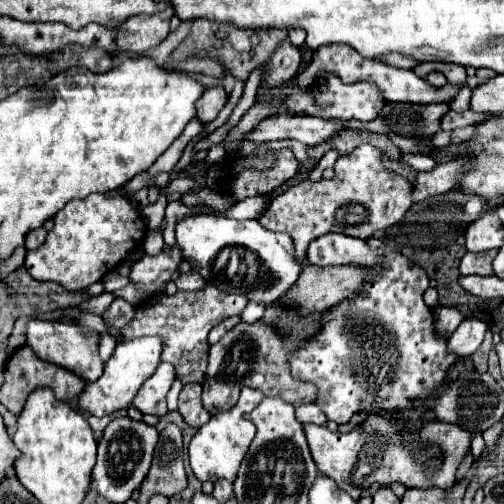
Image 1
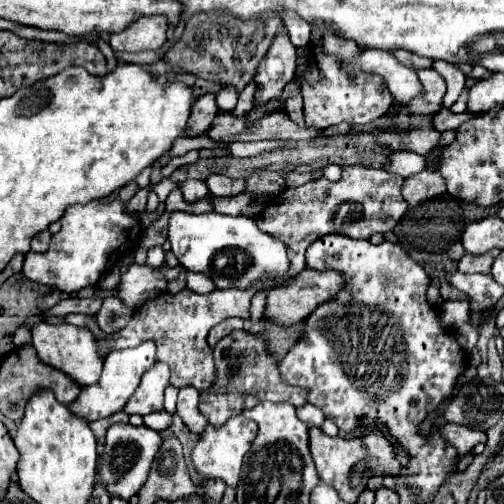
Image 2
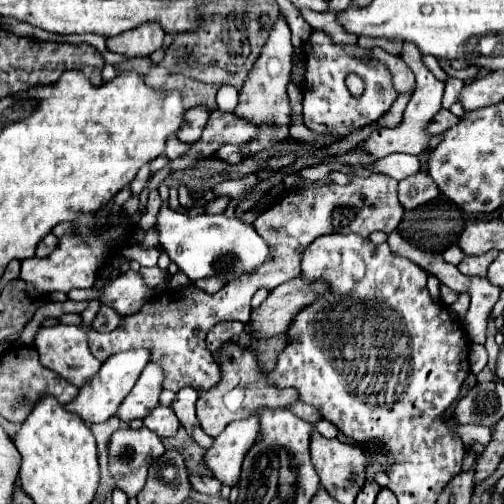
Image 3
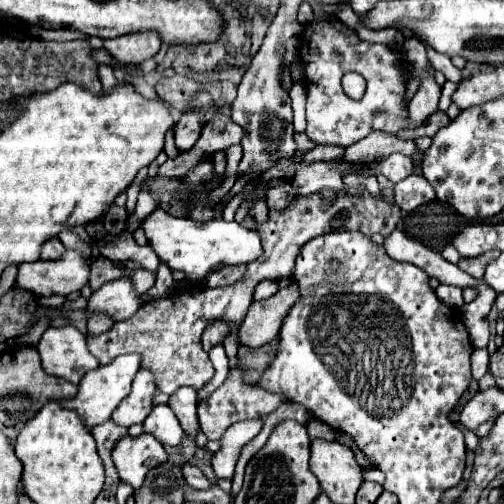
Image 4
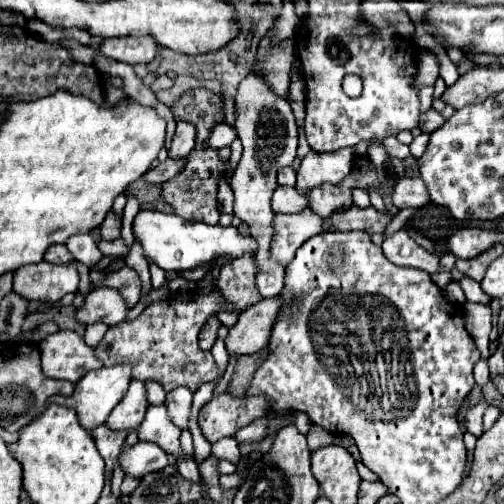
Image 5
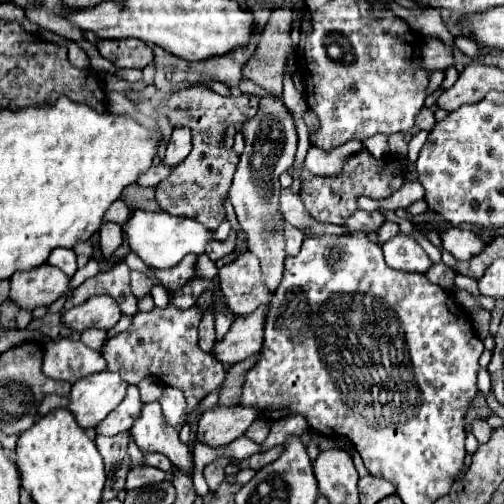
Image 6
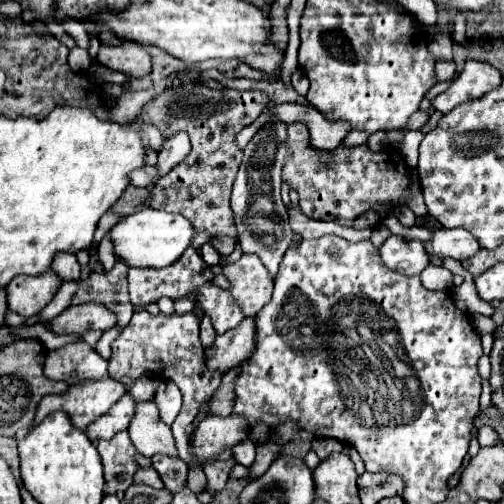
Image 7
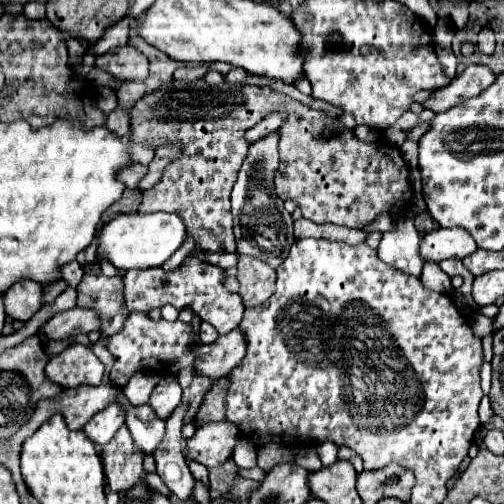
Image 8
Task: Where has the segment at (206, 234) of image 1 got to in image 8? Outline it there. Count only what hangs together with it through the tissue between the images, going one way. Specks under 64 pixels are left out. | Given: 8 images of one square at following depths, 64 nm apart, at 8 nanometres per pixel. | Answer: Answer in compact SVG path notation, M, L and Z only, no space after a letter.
M120 214L100 228L96 260L108 260L116 270L162 266L186 240L186 228L176 214Z

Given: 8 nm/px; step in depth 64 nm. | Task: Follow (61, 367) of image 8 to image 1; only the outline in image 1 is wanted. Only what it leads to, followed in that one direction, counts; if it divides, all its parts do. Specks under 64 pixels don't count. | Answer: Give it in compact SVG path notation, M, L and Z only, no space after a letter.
M30 320L26 328L26 344L36 352L40 360L64 366L86 382L96 382L102 376L104 362L98 356L99 334L94 330L84 330L74 324L50 322L50 320Z

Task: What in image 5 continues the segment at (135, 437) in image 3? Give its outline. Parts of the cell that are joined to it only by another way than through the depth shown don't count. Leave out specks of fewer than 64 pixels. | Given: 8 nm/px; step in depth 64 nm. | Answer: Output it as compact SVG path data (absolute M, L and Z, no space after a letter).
M138 442L132 448L124 448L124 452L120 456L120 464L126 474L130 474L134 478L142 478L148 472L166 468L168 456L164 450L160 450L152 442Z

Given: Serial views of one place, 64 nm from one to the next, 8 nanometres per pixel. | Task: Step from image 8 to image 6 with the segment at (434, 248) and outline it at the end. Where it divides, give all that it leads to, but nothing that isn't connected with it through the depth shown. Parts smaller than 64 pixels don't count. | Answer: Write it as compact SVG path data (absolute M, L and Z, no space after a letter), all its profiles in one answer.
M448 228L446 232L440 234L440 242L442 248L450 252L456 260L470 260L486 246L472 230L462 228Z

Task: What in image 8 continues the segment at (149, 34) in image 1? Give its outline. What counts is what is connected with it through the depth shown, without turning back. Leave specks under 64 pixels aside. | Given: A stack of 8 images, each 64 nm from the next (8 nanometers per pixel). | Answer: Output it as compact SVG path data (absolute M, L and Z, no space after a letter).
M122 46L114 48L96 58L96 66L116 78L118 84L136 80L144 82L148 76L148 58L144 58L136 48Z

